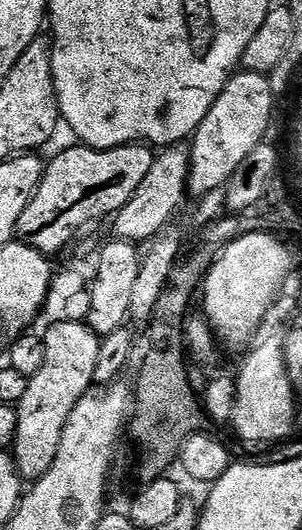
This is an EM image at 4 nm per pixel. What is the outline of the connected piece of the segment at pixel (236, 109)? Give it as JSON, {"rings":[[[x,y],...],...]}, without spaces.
{"rings":[[[244,69],[234,73],[215,100],[211,112],[207,112],[203,124],[199,124],[199,128],[193,133],[189,146],[187,183],[190,195],[202,196],[215,191],[215,188],[224,187],[235,168],[243,164],[243,159],[249,155],[251,148],[266,141],[265,133],[273,118],[273,101],[275,95],[266,75]]]}

